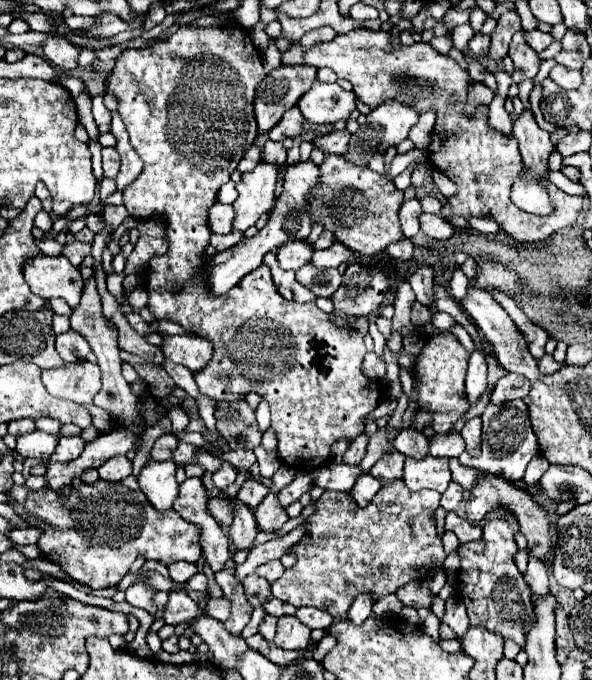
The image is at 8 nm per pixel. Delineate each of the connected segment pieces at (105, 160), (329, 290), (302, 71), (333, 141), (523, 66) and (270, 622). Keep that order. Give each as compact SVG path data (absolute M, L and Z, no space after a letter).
M102 148L102 164L104 164L104 176L106 178L116 178L120 170L120 156L116 148Z
M306 264L304 268L300 268L296 272L296 278L310 292L314 292L316 296L324 296L324 298L330 298L340 288L340 282L342 282L342 274L338 272L338 268L320 270L314 264Z
M280 66L272 74L268 74L256 90L254 110L258 130L268 132L274 124L280 122L282 114L296 106L296 100L312 88L316 80L316 68L310 66Z
M336 130L330 132L326 136L320 136L318 140L314 140L316 148L330 152L330 154L344 154L348 150L348 140L350 140L350 132L348 130Z
M524 30L516 32L516 36L512 38L512 44L510 44L510 52L508 56L514 60L514 74L512 74L512 80L518 84L526 78L534 78L538 74L538 68L540 68L540 56L536 50L532 50L528 46L528 42L524 40Z
M266 616L262 622L260 622L260 628L258 628L258 632L268 640L268 642L272 642L274 640L274 632L276 632L276 622L278 622L278 618L276 616Z

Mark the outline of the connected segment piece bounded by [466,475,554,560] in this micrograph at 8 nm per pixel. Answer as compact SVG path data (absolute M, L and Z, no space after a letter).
M484 475L484 480L478 480L476 486L472 488L472 496L468 500L468 506L466 506L466 516L468 520L472 520L474 524L480 522L486 512L490 512L492 508L496 506L510 506L510 510L516 514L518 522L520 522L520 532L528 538L528 550L540 558L540 560L548 560L552 556L552 550L554 550L554 542L552 542L552 534L550 534L550 528L552 528L552 518L548 516L548 512L544 512L536 502L532 502L532 498L516 488L516 486L501 477L501 480L495 478L493 475Z

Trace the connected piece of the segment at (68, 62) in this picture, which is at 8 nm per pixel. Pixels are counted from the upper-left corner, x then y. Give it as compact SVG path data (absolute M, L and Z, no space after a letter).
M54 34L44 42L44 54L46 58L56 64L62 70L74 70L78 66L78 46L70 42L66 36Z

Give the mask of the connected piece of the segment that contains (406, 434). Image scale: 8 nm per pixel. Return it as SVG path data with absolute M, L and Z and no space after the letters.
M404 428L398 432L396 440L394 440L394 448L406 456L414 456L414 458L424 458L428 454L428 438L420 432L410 428Z

